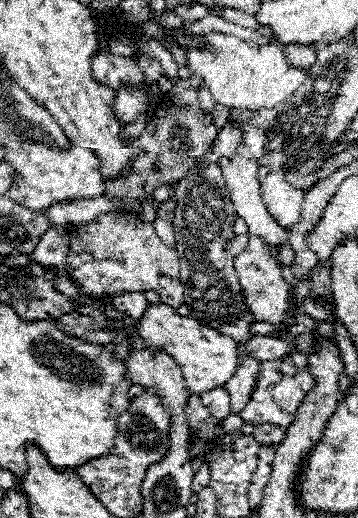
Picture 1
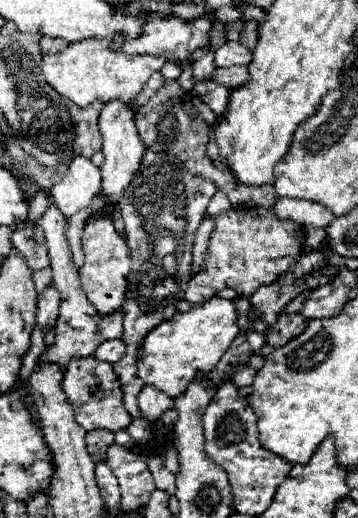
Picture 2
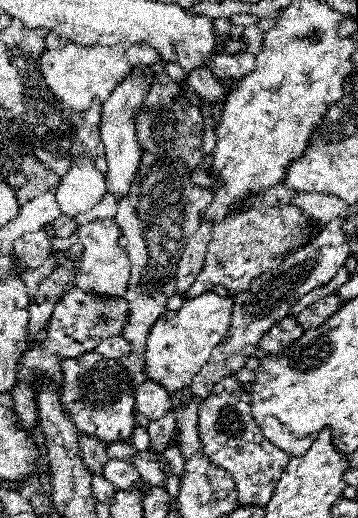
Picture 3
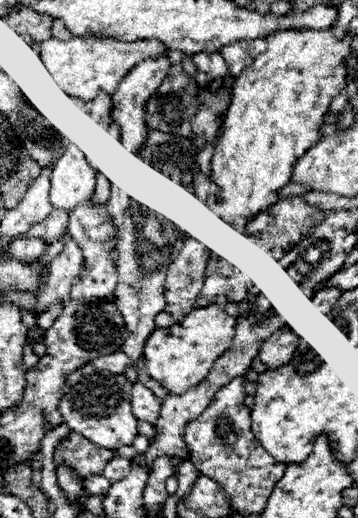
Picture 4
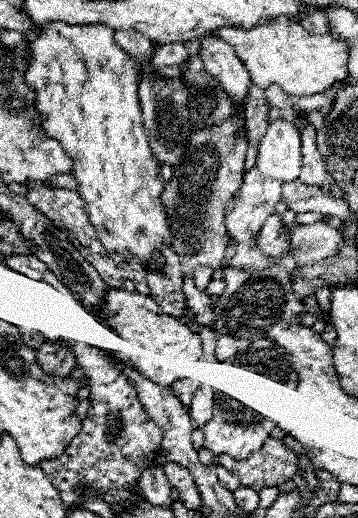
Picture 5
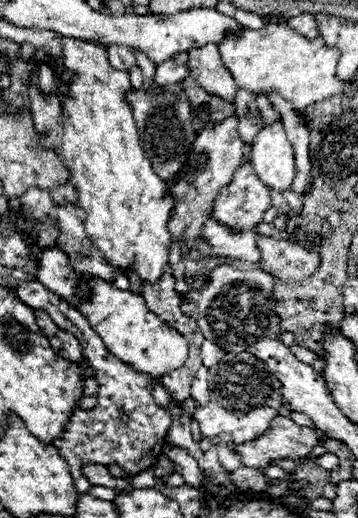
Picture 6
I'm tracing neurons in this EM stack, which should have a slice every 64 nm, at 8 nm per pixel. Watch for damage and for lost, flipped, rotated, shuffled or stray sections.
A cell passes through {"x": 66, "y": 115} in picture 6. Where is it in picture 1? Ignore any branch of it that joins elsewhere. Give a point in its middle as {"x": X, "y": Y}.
{"x": 47, "y": 38}

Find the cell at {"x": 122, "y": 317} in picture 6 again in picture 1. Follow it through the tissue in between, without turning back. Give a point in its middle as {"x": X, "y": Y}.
{"x": 206, "y": 358}

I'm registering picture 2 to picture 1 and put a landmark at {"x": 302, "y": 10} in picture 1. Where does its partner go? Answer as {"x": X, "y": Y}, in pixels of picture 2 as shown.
{"x": 54, "y": 4}

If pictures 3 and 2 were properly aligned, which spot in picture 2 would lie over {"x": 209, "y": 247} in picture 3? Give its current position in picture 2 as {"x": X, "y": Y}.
{"x": 215, "y": 247}

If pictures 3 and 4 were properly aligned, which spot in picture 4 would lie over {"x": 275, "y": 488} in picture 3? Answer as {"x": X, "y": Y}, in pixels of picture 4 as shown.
{"x": 267, "y": 504}

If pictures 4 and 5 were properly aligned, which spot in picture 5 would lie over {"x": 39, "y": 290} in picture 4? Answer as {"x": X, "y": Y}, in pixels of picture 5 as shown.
{"x": 312, "y": 258}

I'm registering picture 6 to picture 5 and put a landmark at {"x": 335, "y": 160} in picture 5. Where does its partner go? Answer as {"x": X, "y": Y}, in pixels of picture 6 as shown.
{"x": 329, "y": 178}

